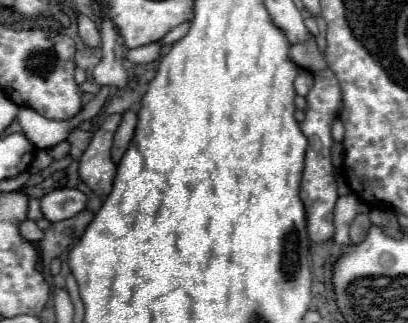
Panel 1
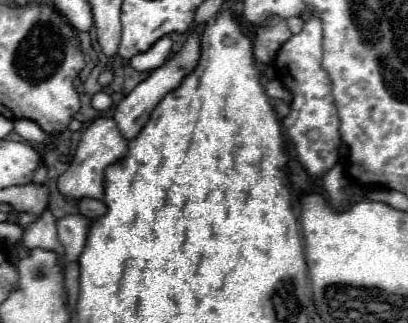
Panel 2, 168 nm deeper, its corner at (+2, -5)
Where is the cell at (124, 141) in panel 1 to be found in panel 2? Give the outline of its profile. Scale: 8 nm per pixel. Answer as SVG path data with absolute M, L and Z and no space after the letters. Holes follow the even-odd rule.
M193 31L193 33L187 37L187 41L183 43L181 51L175 53L173 59L169 59L169 61L167 61L165 65L161 65L159 69L151 71L151 75L149 75L145 81L141 81L129 95L123 97L123 101L117 105L113 117L115 117L115 121L117 121L117 127L119 127L121 135L123 135L127 141L133 139L133 137L139 133L139 129L143 129L143 125L147 123L147 117L151 115L151 111L155 109L155 105L157 105L167 93L171 93L173 89L177 89L179 83L183 81L183 77L187 77L187 75L195 69L195 65L199 63L199 57L201 57L201 33L199 33L199 31Z

